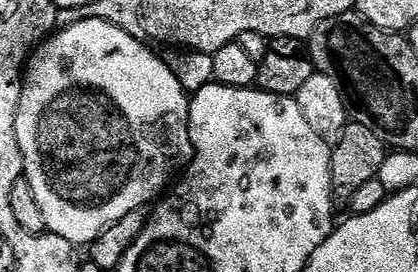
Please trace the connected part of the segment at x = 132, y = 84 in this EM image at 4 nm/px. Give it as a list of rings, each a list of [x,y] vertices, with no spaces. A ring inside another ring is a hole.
[[[103,19],[85,20],[52,33],[30,55],[25,66],[21,104],[17,108],[17,144],[21,144],[23,178],[29,184],[29,188],[33,188],[33,197],[37,200],[37,208],[41,208],[41,216],[45,218],[47,230],[56,238],[69,240],[76,248],[83,248],[95,242],[101,236],[101,232],[113,228],[113,224],[129,216],[129,212],[150,207],[172,185],[173,179],[186,167],[193,153],[189,132],[191,104],[188,91],[179,83],[170,65],[166,61],[154,58],[141,42],[138,37],[126,34],[121,28]]]

